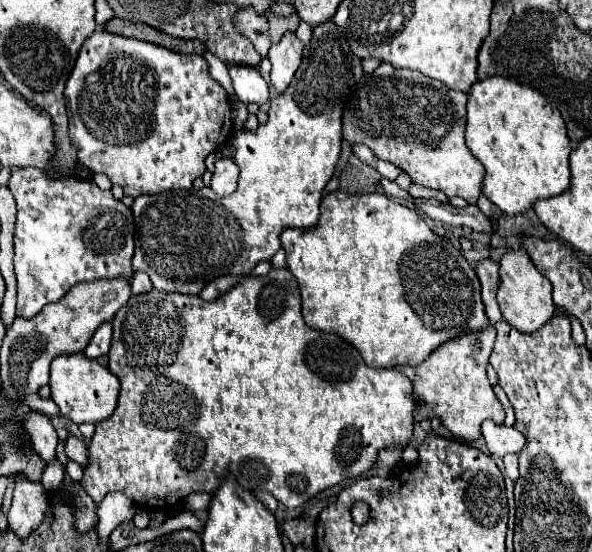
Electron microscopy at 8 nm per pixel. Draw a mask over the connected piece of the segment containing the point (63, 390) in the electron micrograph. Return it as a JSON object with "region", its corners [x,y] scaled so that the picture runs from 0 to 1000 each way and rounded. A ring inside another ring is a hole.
{"region":[[[113,639],[100,643],[86,658],[86,723],[100,734],[103,752],[117,755],[127,766],[167,766],[181,759],[194,737],[204,694],[184,665],[167,661],[164,650],[150,650],[144,639]]]}

